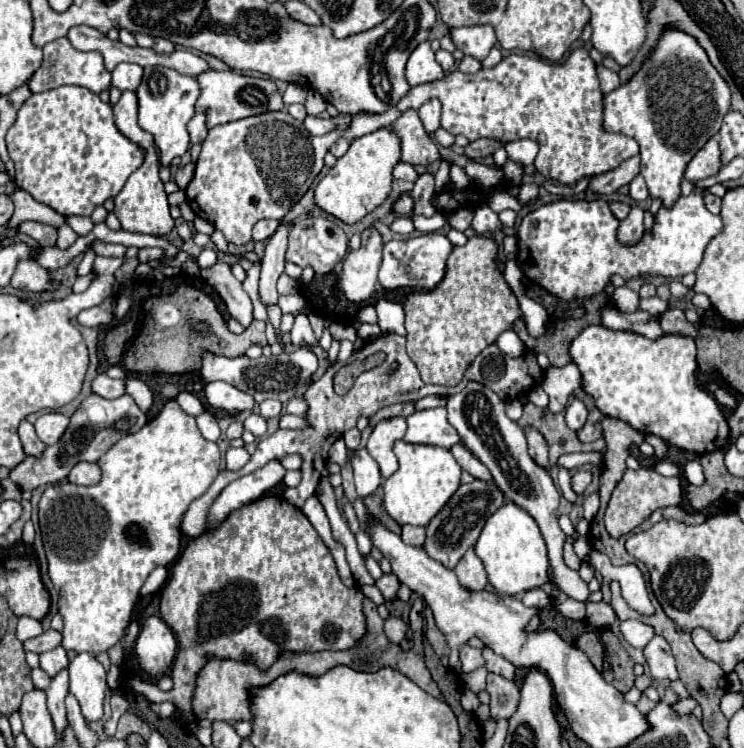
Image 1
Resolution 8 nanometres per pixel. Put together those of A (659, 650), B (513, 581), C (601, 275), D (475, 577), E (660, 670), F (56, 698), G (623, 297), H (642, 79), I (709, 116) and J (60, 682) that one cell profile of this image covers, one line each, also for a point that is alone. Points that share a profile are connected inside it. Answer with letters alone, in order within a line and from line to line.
A E
B
C
D
F J
G
H I

